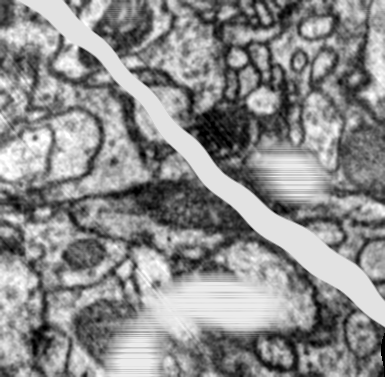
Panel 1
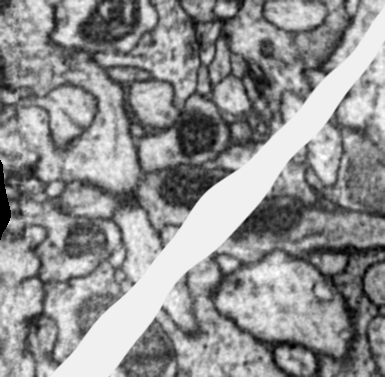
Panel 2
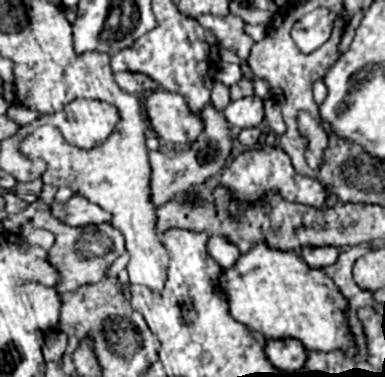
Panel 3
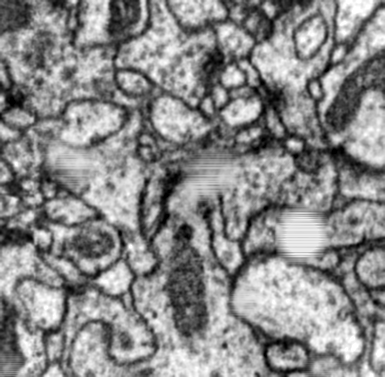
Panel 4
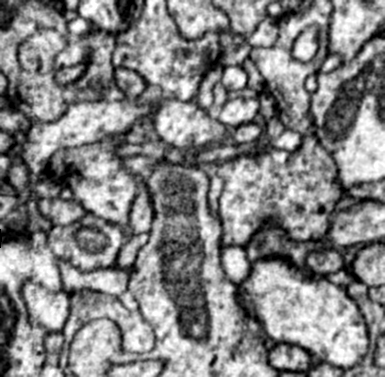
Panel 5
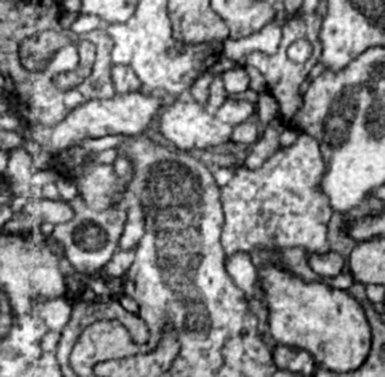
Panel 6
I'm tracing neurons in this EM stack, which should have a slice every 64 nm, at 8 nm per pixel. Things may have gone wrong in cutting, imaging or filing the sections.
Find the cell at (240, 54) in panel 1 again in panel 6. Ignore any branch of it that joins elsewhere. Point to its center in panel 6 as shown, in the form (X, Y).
(236, 80)

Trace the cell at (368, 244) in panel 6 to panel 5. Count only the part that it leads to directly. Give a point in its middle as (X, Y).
(382, 264)

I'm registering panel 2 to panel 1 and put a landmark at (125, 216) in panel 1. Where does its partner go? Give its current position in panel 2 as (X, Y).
(120, 201)

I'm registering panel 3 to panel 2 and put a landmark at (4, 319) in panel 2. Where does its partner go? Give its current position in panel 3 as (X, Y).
(16, 330)

